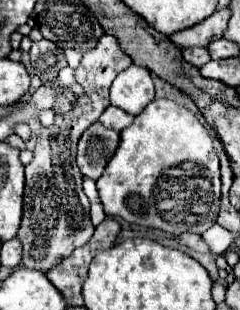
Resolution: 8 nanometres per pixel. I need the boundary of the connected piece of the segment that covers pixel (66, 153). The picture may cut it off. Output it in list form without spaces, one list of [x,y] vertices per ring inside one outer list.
[[[103,34],[97,46],[85,52],[75,68],[75,80],[83,86],[83,96],[73,102],[67,118],[65,114],[57,114],[49,128],[39,128],[33,160],[25,166],[23,222],[17,234],[23,244],[23,266],[47,272],[93,236],[95,228],[89,218],[89,198],[81,188],[83,176],[75,162],[75,148],[81,134],[97,122],[109,106],[109,88],[115,76],[131,64],[131,58],[119,48],[117,38]]]

